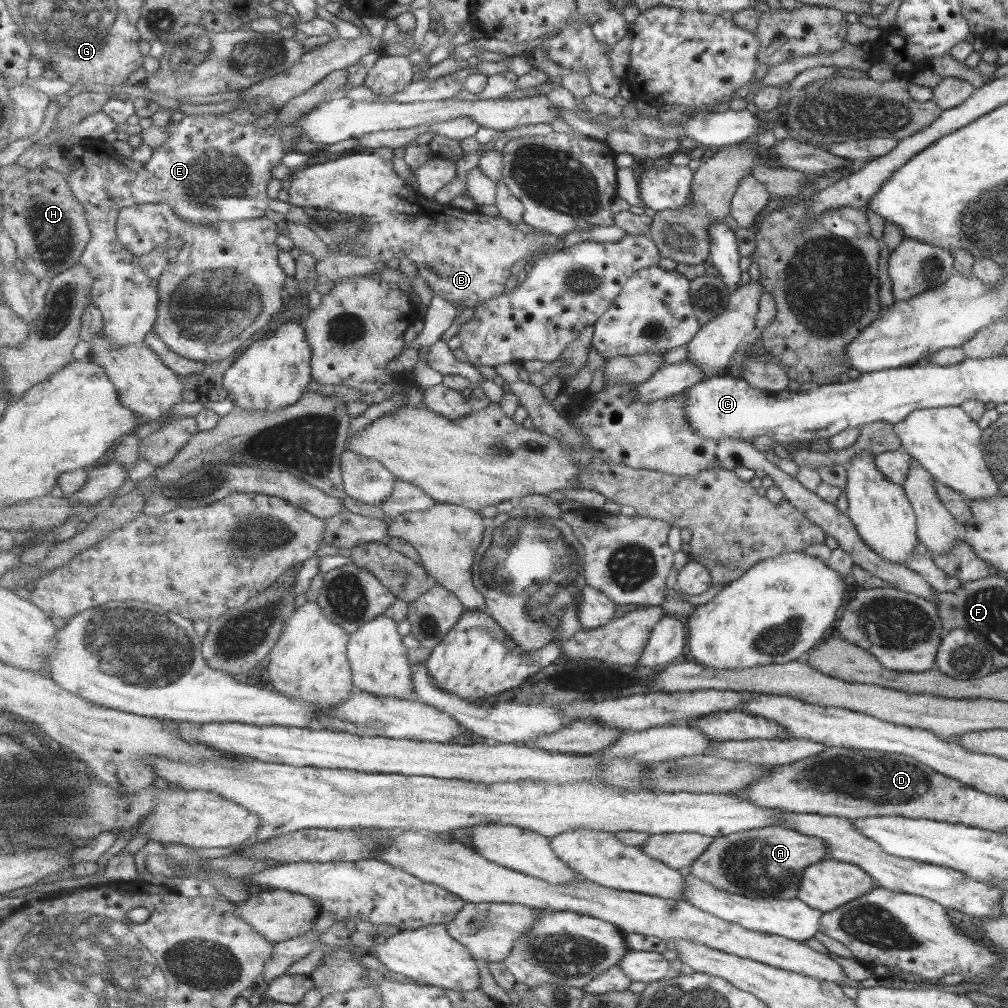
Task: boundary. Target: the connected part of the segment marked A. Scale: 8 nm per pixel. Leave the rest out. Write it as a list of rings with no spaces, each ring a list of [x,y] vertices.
[[[773,825],[712,838],[712,845],[693,861],[690,871],[701,882],[720,890],[771,902],[795,898],[803,869],[826,857],[827,846],[819,838]]]

